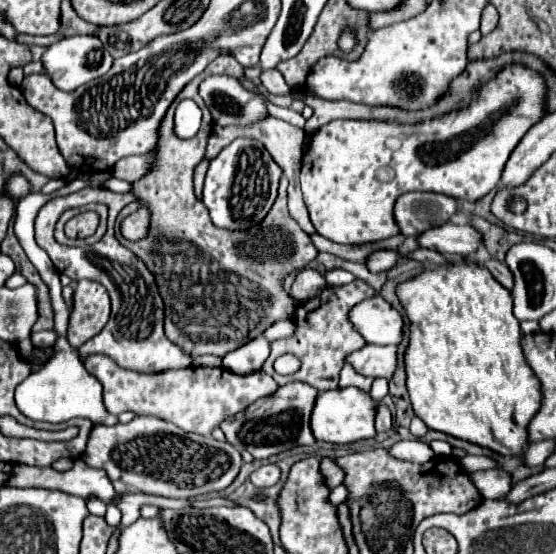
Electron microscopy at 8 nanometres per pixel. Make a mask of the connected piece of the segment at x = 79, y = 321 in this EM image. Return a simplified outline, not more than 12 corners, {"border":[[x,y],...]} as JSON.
{"border":[[80,280],[70,310],[70,346],[80,348],[106,326],[106,288]]}

